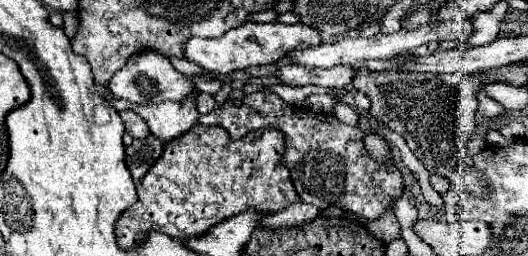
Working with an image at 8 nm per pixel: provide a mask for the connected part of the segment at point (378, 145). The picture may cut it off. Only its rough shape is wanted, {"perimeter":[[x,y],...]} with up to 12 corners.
{"perimeter":[[368,134],[366,150],[372,158],[392,158],[390,146],[382,136]]}

